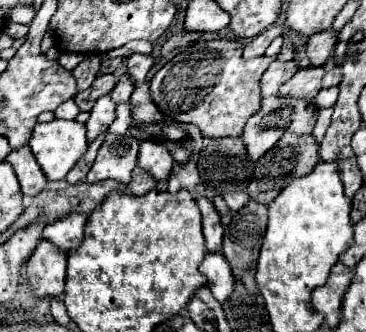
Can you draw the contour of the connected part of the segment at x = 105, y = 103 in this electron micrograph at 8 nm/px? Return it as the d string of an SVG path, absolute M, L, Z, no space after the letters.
M109 96L99 98L91 110L87 124L85 124L87 126L87 140L93 142L99 134L103 134L111 126L111 122L115 120L115 116L117 116L115 114L115 102Z

